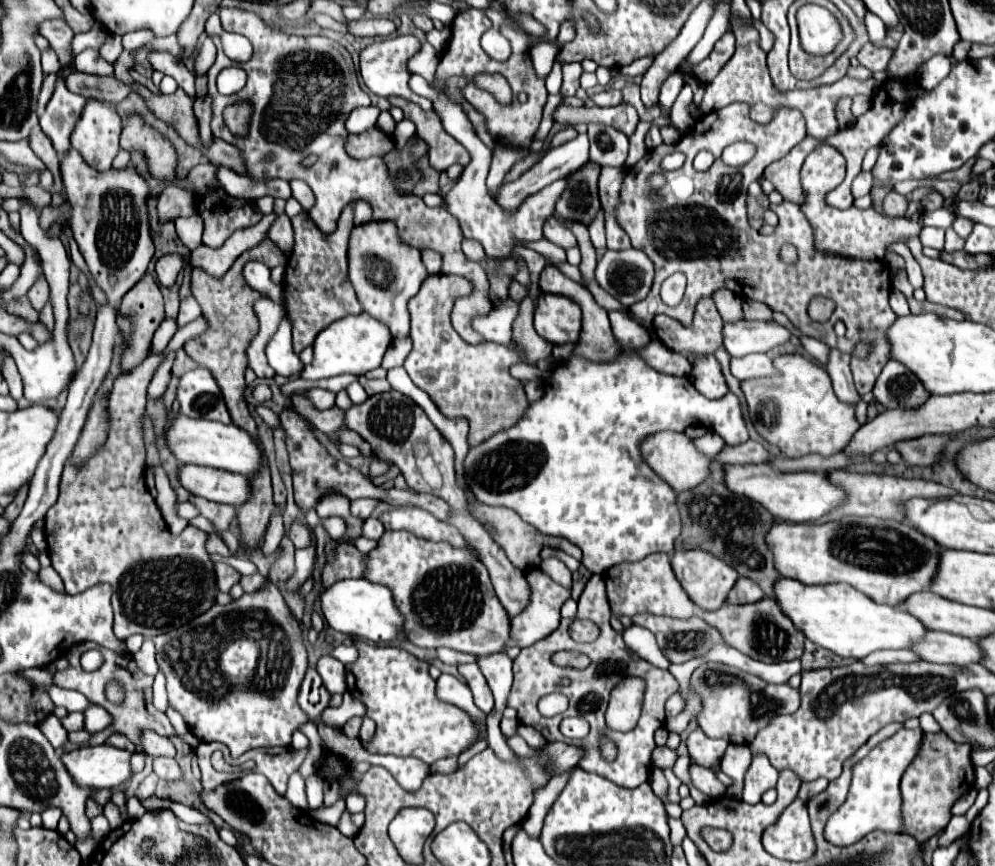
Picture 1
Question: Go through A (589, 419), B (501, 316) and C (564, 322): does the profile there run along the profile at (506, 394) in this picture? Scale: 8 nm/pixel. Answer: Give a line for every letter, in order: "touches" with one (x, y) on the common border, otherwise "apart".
A: touches (503, 430)
B: touches (511, 332)
C: touches (536, 330)

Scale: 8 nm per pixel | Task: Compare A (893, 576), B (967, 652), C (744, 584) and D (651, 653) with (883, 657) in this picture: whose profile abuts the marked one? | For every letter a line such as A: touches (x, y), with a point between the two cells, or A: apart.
A: apart
B: touches (916, 654)
C: apart
D: apart

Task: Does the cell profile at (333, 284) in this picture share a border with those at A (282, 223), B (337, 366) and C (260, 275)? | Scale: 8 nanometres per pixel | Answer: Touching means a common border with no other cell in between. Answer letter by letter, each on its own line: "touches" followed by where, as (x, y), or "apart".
A: touches (293, 233)
B: touches (335, 320)
C: touches (285, 297)

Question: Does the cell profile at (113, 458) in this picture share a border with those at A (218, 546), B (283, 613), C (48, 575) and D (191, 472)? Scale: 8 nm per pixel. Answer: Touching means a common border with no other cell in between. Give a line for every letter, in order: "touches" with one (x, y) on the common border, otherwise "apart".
A: touches (205, 545)
B: touches (186, 623)
C: touches (58, 576)
D: apart

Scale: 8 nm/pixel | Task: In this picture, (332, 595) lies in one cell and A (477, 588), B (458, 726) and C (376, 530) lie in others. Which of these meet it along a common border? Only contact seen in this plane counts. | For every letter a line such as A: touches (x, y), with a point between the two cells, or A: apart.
A: touches (394, 602)
B: touches (357, 637)
C: apart

